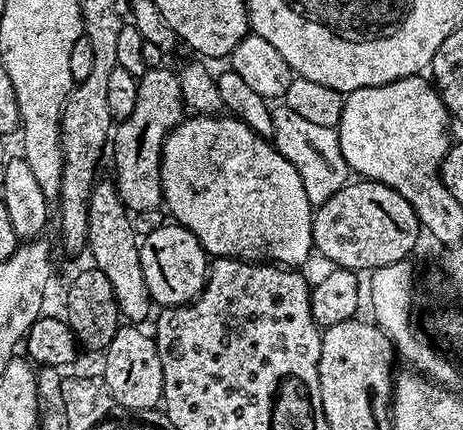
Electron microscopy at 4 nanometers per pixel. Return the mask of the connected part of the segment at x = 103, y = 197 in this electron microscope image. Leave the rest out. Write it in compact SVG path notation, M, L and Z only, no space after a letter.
M96 182L87 208L89 209L89 233L86 250L91 251L90 262L98 271L105 273L109 285L113 285L120 316L131 325L146 324L146 319L152 318L153 300L149 293L149 285L145 285L145 273L141 273L140 240L131 227L132 216L121 201L114 182Z

